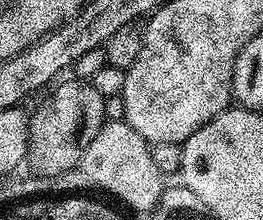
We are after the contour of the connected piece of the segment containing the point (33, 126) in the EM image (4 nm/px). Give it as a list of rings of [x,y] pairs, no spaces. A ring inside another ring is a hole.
[[[70,80],[57,86],[36,107],[35,114],[30,114],[27,122],[27,146],[31,149],[31,161],[35,161],[35,169],[43,169],[43,173],[55,173],[59,178],[67,175],[70,169],[80,168],[85,147],[89,147],[93,135],[97,135],[97,131],[105,123],[103,96],[86,80]]]

